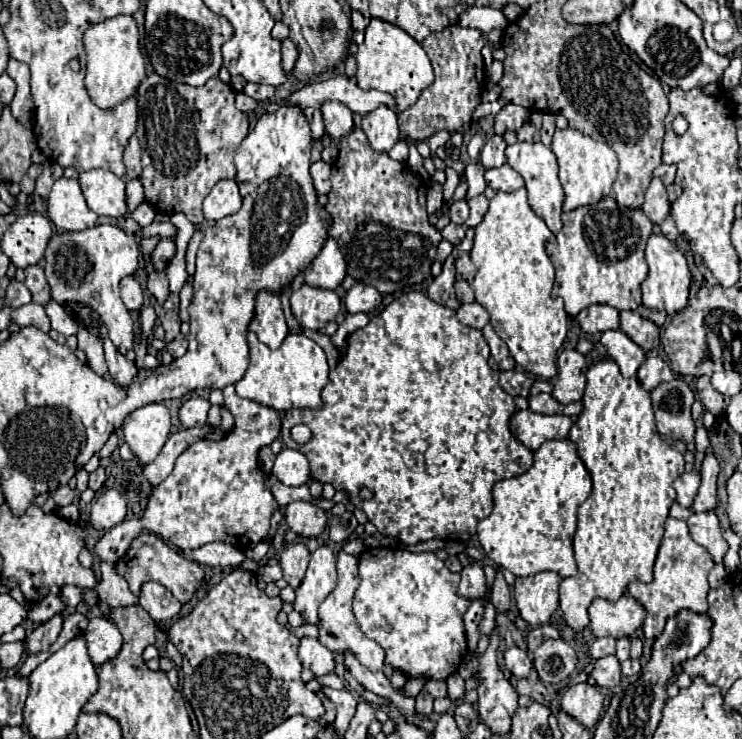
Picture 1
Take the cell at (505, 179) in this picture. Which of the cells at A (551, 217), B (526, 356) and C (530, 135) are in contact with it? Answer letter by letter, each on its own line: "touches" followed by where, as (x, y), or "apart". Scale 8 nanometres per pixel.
A: touches (517, 172)
B: touches (510, 191)
C: apart

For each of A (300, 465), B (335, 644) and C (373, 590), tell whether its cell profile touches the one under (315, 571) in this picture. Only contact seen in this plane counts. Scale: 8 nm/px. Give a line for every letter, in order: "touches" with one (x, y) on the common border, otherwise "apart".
A: apart
B: touches (330, 592)
C: apart

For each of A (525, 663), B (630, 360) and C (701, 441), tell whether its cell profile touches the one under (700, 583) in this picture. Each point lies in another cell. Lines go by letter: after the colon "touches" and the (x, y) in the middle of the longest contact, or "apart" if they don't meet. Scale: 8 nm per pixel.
A: apart
B: apart
C: apart

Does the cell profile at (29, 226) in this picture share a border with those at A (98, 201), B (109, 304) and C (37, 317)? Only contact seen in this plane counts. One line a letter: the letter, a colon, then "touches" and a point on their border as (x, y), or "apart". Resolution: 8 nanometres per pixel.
A: apart
B: touches (46, 246)
C: apart

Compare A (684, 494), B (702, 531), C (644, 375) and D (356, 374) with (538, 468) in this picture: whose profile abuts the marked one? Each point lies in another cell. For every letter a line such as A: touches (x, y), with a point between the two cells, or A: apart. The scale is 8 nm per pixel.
A: apart
B: apart
C: apart
D: touches (492, 496)

